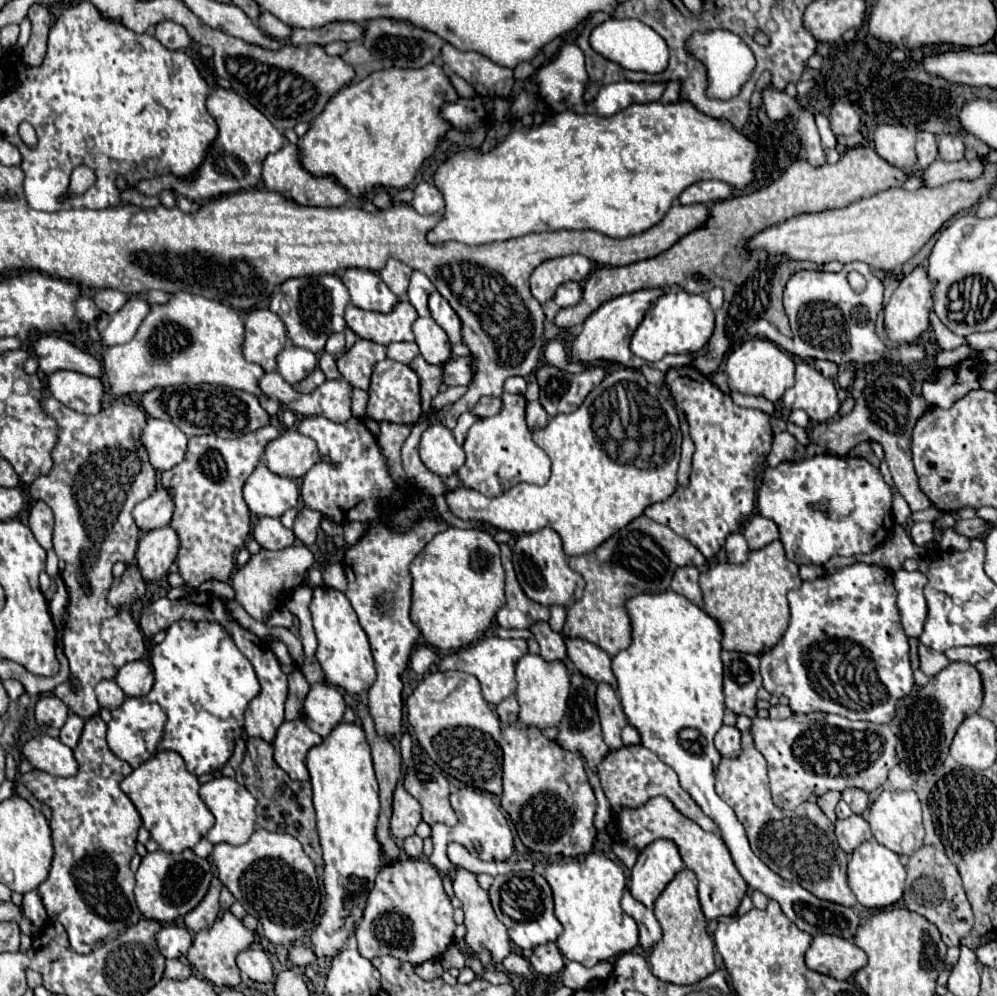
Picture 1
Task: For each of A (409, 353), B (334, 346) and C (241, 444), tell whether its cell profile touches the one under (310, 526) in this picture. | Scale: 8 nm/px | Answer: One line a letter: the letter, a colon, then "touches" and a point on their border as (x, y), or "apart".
A: apart
B: apart
C: apart

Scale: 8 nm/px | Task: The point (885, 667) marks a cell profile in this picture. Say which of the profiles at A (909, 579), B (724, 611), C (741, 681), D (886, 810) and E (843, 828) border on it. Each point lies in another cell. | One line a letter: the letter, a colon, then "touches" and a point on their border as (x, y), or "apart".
A: touches (897, 607)
B: touches (789, 618)
C: touches (759, 671)
D: apart
E: apart

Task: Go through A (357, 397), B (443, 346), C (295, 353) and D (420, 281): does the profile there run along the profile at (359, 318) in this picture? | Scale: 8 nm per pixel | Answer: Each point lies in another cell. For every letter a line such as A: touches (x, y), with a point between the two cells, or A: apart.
A: apart
B: touches (412, 330)
C: apart
D: touches (413, 306)

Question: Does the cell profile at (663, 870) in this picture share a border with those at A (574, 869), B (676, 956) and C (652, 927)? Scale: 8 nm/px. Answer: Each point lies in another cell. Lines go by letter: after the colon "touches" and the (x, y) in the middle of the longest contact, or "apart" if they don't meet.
A: touches (627, 882)
B: touches (665, 887)
C: touches (638, 900)

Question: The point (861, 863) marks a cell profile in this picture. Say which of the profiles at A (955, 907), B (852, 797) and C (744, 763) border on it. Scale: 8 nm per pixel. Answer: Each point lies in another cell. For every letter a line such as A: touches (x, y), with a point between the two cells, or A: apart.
A: touches (905, 883)
B: apart
C: touches (848, 883)

